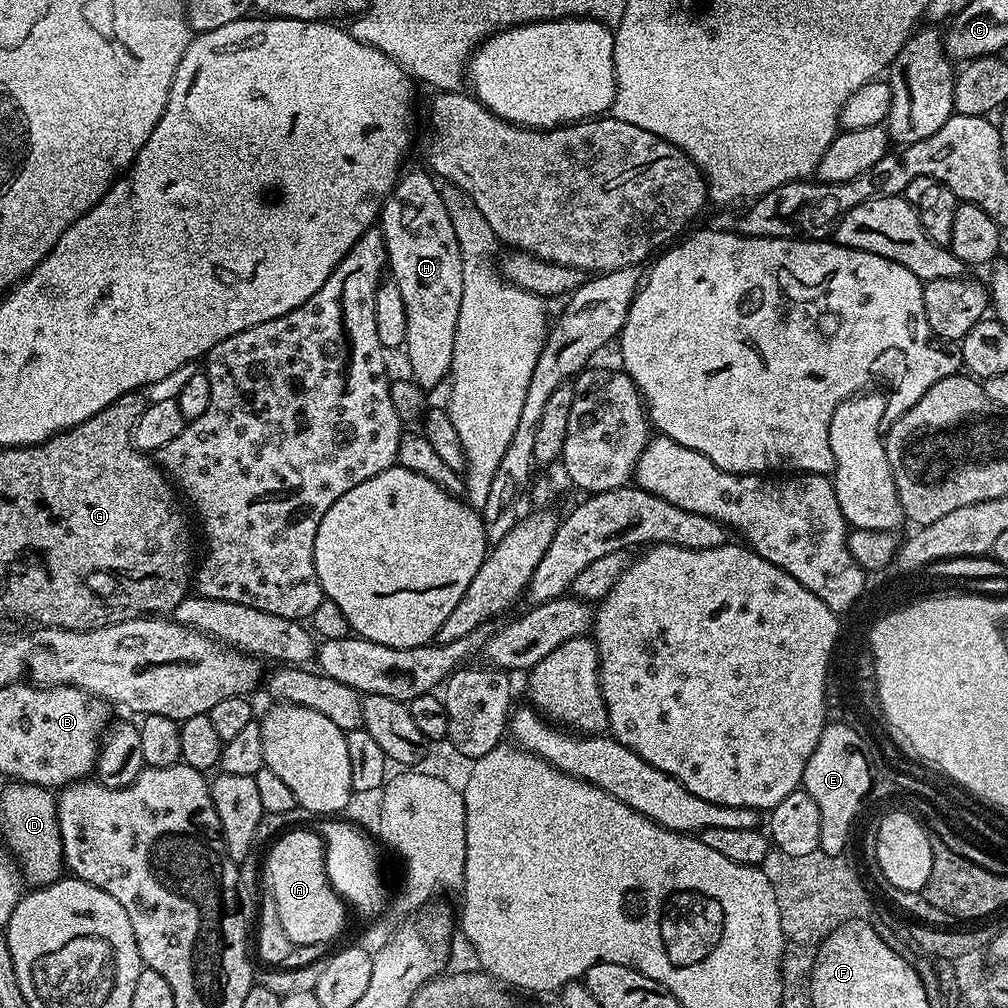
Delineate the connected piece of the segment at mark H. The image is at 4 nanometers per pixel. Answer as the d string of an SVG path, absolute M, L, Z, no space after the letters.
M405 171L392 187L392 192L387 196L380 206L378 217L378 227L382 230L384 241L386 242L386 251L388 251L388 267L390 279L396 283L398 290L402 290L402 303L406 306L406 353L408 352L408 364L412 367L410 372L411 379L416 381L419 388L431 390L440 383L449 379L452 371L452 355L454 354L454 330L458 326L458 306L462 306L462 254L458 246L458 237L454 234L454 222L450 222L450 214L440 197L439 187L434 183L433 177L427 171L408 172Z

